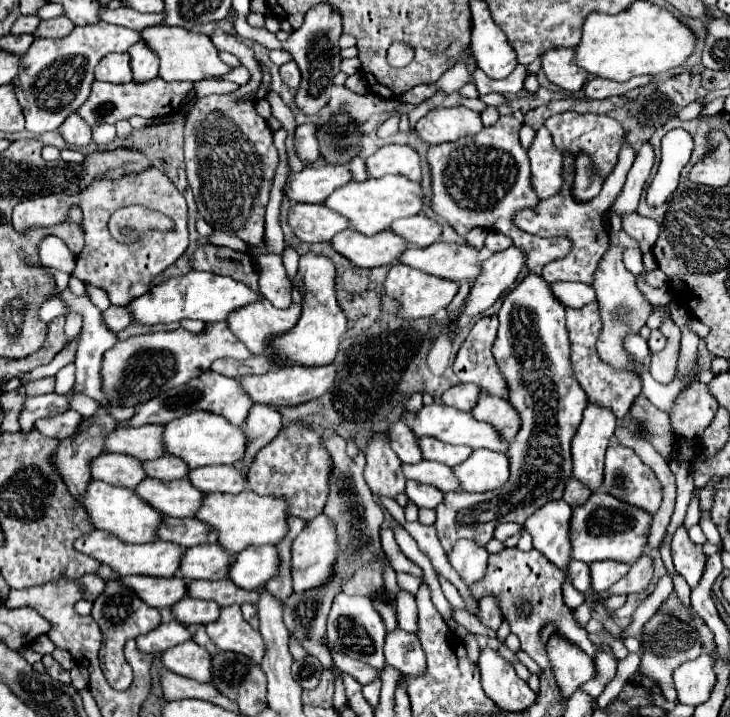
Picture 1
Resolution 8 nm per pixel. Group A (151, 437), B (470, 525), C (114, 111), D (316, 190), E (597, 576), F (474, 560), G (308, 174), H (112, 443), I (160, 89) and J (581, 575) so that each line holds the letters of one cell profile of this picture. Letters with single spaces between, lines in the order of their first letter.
A H
B
C I
D G
E
F
J

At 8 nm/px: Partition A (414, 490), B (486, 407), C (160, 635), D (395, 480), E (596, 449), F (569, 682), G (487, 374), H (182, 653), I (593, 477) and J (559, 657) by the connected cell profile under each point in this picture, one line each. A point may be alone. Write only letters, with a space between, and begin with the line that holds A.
A
B
C
D
E I
F J
G
H

